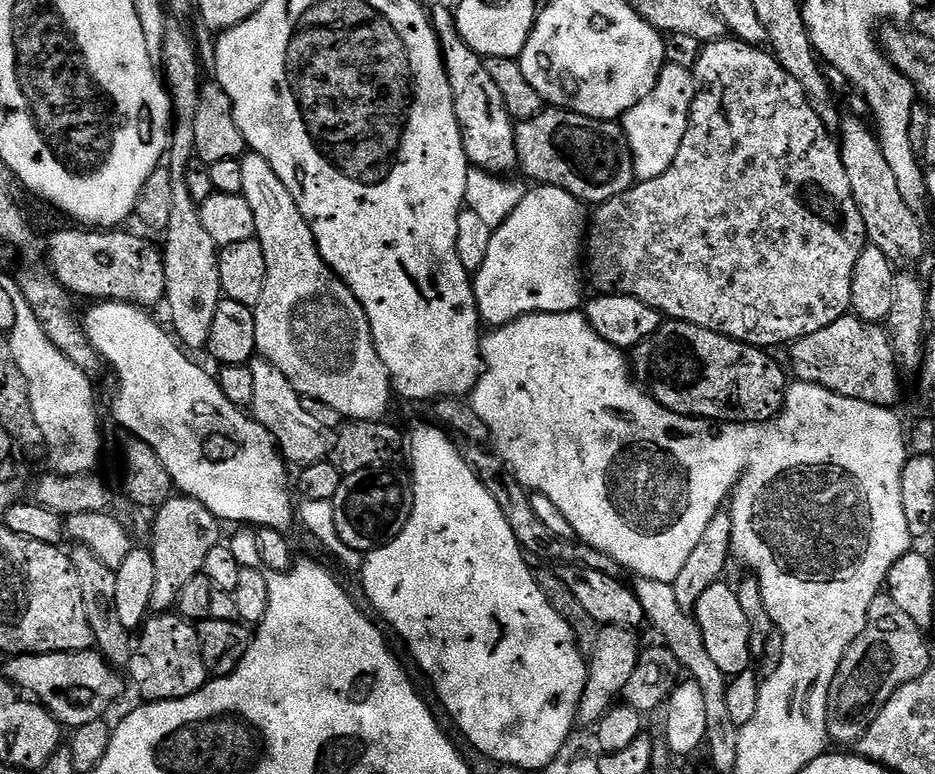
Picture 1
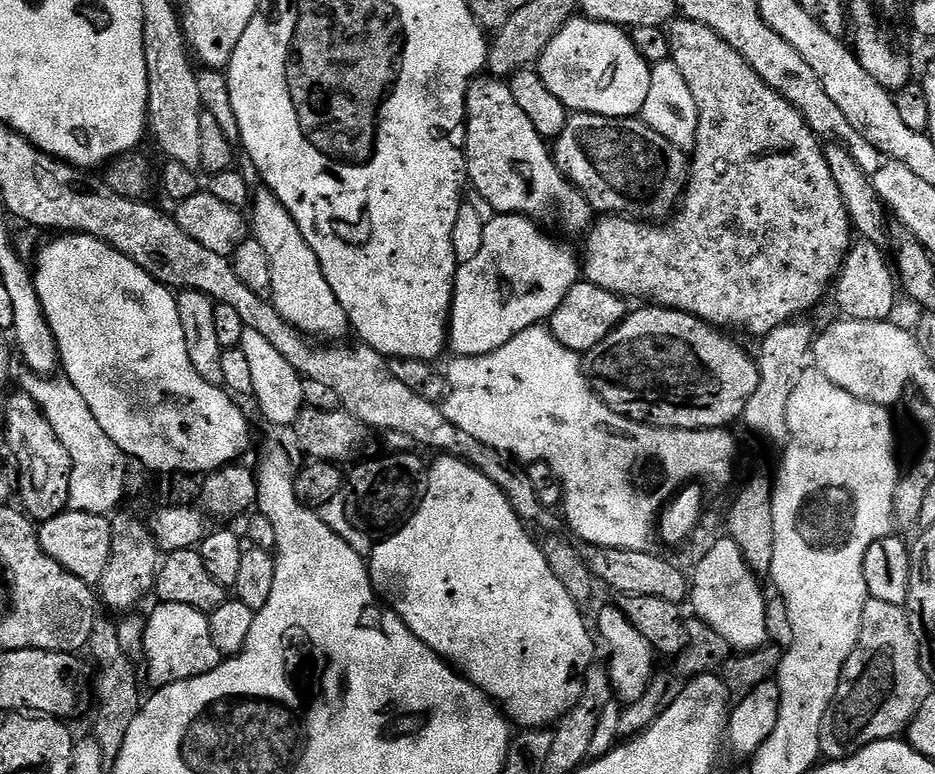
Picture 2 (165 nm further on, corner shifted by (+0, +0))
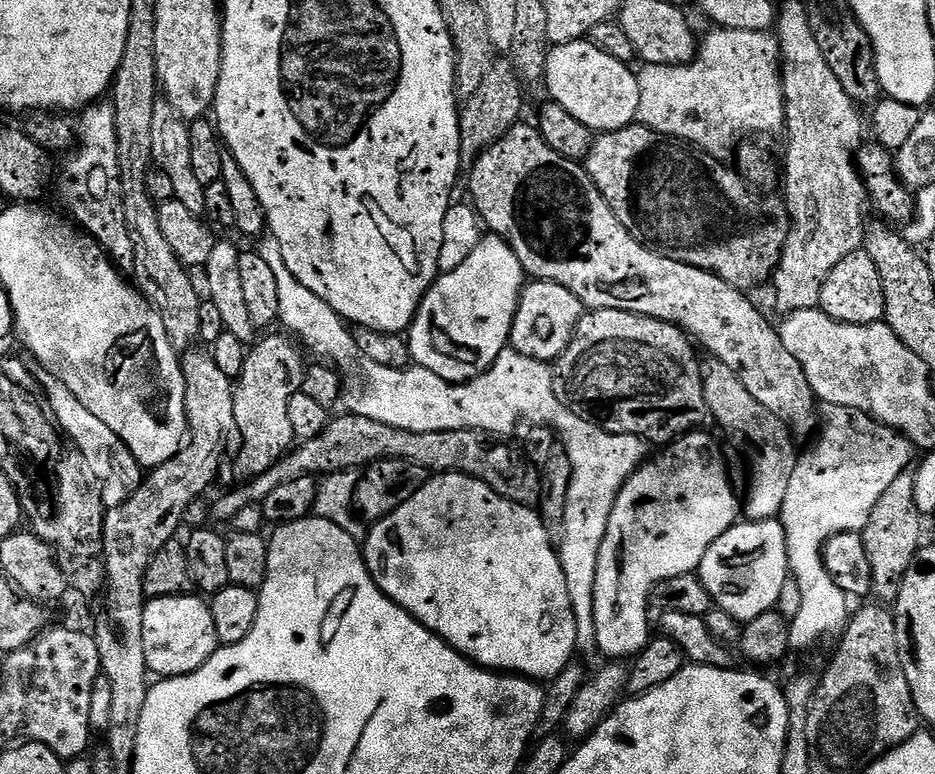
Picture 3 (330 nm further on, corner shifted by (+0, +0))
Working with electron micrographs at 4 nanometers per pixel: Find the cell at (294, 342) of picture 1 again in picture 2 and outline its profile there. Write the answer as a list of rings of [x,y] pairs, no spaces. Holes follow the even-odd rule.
[[[267,190],[257,191],[251,212],[251,235],[258,242],[262,242],[262,250],[266,250],[266,258],[270,258],[270,303],[276,307],[278,314],[310,338],[336,338],[344,332],[347,333],[350,326],[348,316],[342,310],[338,298],[334,298],[334,292],[330,290],[330,284],[322,274],[316,255],[302,238],[288,211],[278,202],[276,195]]]

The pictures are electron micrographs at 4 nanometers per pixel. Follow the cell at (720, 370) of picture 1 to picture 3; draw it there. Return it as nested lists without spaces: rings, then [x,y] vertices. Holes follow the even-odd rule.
[[[605,308],[588,310],[585,311],[583,318],[578,322],[576,335],[573,336],[570,346],[560,355],[559,360],[555,361],[554,390],[556,391],[556,397],[561,400],[565,408],[569,408],[574,414],[578,414],[578,418],[582,418],[591,424],[596,424],[602,430],[613,432],[614,434],[625,432],[631,436],[638,436],[649,445],[665,444],[664,446],[668,446],[679,440],[681,436],[697,431],[703,425],[700,423],[703,422],[704,416],[706,420],[709,415],[708,403],[704,397],[702,360],[696,357],[695,351],[697,352],[697,349],[694,347],[688,333],[682,328],[677,328],[674,324],[666,323],[665,320],[655,320],[649,316],[639,316],[633,312],[623,312],[622,310],[606,310]]]

